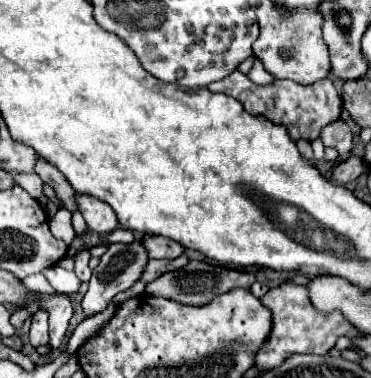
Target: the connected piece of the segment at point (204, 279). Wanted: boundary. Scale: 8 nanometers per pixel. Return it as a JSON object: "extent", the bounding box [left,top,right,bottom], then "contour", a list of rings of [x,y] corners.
{"extent":[145,259,255,305],"contour":[[[193,259],[185,267],[181,267],[179,271],[163,273],[155,281],[151,281],[147,285],[145,293],[153,295],[153,297],[165,297],[165,299],[171,299],[171,301],[177,301],[183,305],[207,305],[219,293],[227,293],[237,287],[249,289],[253,283],[255,283],[255,275],[251,275],[251,273],[241,273],[237,269],[227,269],[227,267],[213,267],[205,261]]]}

